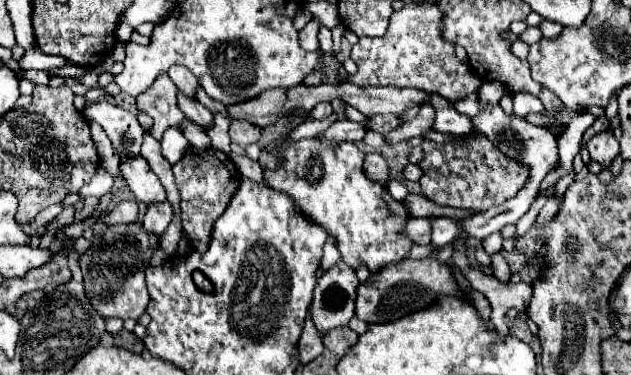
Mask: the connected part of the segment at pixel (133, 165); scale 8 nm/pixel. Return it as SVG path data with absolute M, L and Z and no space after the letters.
M140 154L126 156L120 162L120 174L140 204L148 206L148 204L166 200L166 194L164 194L164 188L162 188L158 176L150 170L148 160L142 158Z

